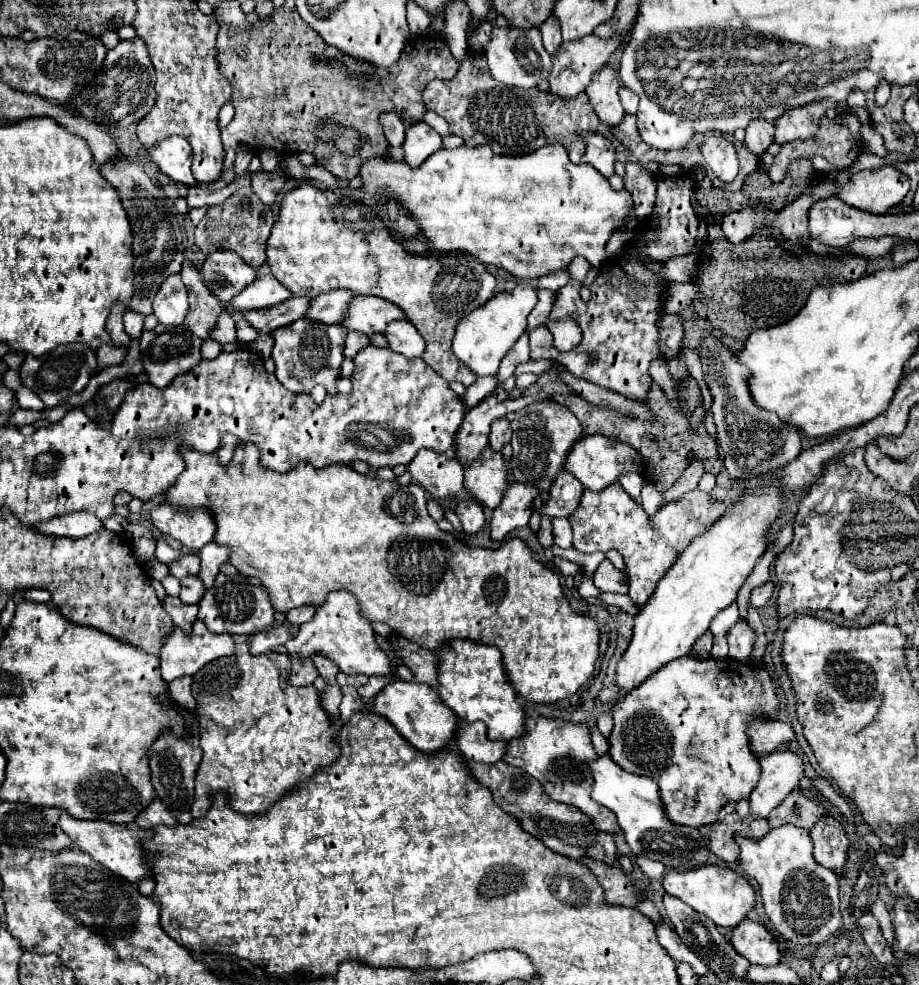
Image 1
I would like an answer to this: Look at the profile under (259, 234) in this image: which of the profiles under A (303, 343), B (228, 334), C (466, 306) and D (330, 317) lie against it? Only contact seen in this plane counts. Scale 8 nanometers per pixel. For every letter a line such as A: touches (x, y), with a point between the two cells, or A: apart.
A: apart
B: apart
C: touches (267, 239)
D: apart

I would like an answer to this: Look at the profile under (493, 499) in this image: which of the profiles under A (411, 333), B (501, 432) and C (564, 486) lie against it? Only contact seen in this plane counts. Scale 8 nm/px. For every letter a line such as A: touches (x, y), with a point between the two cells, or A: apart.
A: apart
B: touches (493, 449)
C: apart

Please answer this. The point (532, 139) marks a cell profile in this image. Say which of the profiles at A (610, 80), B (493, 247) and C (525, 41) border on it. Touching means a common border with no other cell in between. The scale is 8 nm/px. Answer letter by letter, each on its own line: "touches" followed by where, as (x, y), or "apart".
A: touches (592, 108)
B: touches (526, 153)
C: touches (502, 82)

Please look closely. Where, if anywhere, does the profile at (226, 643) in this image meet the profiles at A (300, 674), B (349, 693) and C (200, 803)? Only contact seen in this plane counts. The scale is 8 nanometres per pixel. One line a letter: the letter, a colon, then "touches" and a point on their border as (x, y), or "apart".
A: apart
B: apart
C: touches (214, 660)

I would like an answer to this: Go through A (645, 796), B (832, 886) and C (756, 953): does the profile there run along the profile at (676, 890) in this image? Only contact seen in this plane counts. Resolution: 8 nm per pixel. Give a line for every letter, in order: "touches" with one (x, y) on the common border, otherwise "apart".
A: touches (688, 869)
B: touches (745, 876)
C: touches (738, 923)

